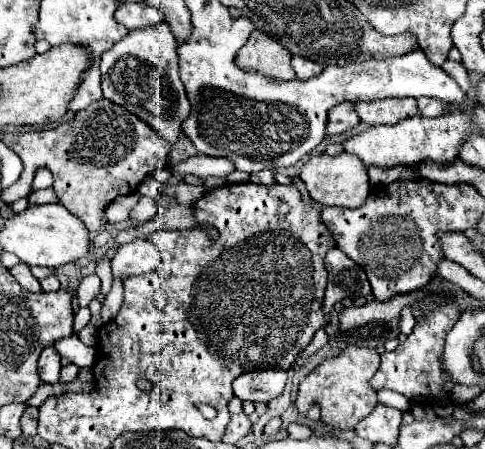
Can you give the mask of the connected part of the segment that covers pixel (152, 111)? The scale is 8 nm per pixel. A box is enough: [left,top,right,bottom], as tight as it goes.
[100,22,190,144]

